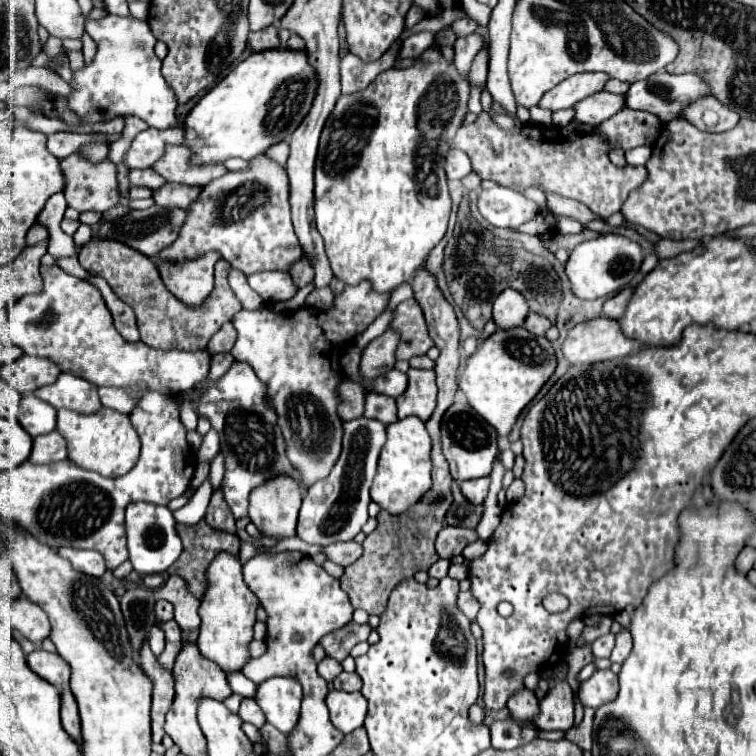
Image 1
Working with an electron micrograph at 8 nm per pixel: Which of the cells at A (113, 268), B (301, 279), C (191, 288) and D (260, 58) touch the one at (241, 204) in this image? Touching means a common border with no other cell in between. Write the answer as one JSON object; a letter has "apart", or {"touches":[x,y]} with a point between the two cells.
{"A":{"touches":[228,261]},"B":{"touches":[295,261]},"C":{"touches":[194,258]},"D":{"touches":[257,155]}}

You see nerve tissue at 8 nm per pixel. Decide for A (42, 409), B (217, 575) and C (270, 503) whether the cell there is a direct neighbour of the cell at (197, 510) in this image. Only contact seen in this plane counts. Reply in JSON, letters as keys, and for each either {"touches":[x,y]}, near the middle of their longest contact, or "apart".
{"A":"apart","B":"apart","C":"apart"}

